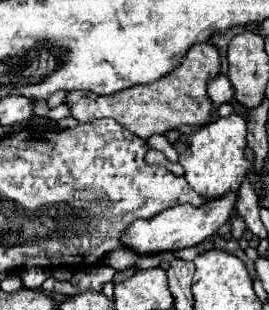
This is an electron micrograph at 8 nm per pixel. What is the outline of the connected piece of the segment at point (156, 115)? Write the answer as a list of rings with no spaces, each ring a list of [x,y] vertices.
[[[210,42],[194,44],[190,52],[184,56],[182,64],[168,76],[160,78],[152,84],[132,86],[110,96],[98,96],[88,90],[72,90],[68,92],[68,104],[72,106],[72,118],[78,122],[90,122],[96,118],[114,118],[120,126],[130,130],[140,138],[150,138],[154,134],[164,134],[168,130],[176,130],[178,126],[204,126],[214,120],[214,104],[208,98],[208,82],[220,76],[222,64],[220,54]]]

